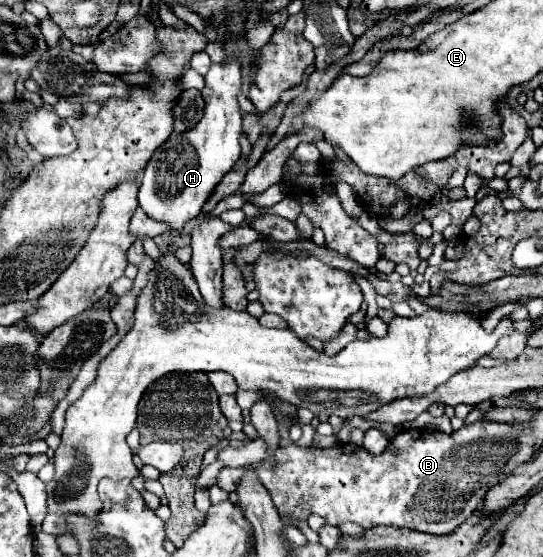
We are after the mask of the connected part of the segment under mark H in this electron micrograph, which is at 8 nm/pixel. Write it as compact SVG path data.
M228 59L224 65L212 63L204 79L204 117L194 129L176 135L178 143L184 143L184 147L188 145L190 149L194 149L194 153L170 153L170 141L166 141L148 161L138 191L138 205L144 209L144 213L170 225L174 233L180 233L190 219L202 213L202 205L208 201L208 195L212 195L216 183L220 183L220 179L234 167L236 159L240 159L242 155L238 143L242 133L242 113L236 99L238 91L242 89L238 61Z

